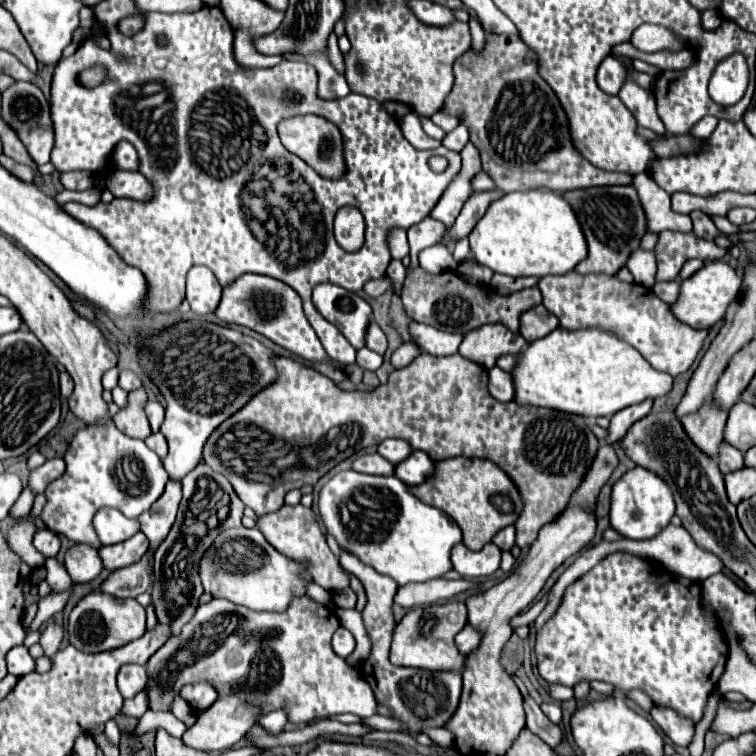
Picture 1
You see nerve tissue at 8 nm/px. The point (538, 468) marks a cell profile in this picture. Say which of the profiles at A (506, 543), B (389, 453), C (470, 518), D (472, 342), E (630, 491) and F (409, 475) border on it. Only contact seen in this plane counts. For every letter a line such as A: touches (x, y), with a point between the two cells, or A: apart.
A: touches (514, 534)
B: touches (399, 439)
C: touches (500, 468)
D: touches (472, 361)
E: apart
F: touches (425, 453)

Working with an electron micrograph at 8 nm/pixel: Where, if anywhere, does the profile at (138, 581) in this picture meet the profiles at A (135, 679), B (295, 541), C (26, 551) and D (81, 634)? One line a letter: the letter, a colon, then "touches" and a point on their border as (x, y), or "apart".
A: apart
B: apart
C: apart
D: touches (115, 597)

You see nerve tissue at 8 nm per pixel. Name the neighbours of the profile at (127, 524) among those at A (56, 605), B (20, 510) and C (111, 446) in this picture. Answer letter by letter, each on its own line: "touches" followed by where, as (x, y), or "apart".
A: apart
B: apart
C: touches (107, 507)

